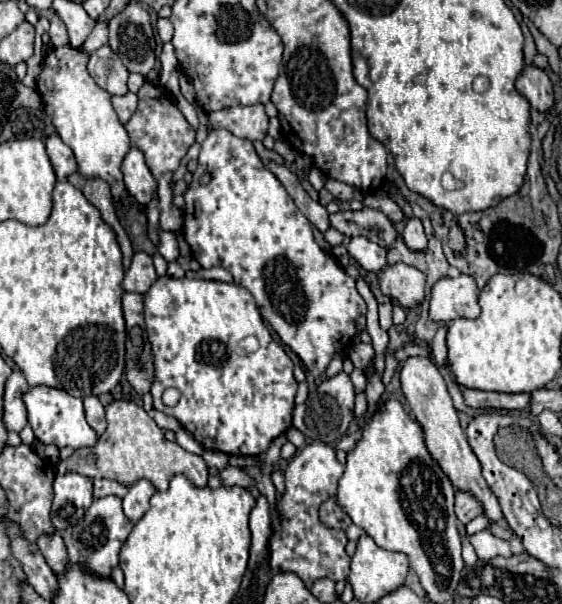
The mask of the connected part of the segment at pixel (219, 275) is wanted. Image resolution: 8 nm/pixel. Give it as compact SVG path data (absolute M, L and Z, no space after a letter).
M210 267L210 269L198 269L198 271L188 271L188 277L196 277L196 279L214 279L214 281L224 281L230 283L232 277L230 273L226 273L226 269L222 267Z

